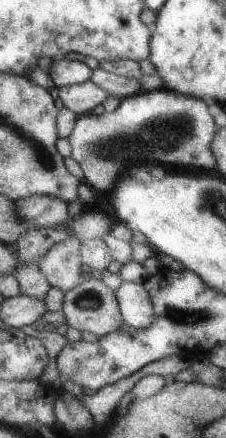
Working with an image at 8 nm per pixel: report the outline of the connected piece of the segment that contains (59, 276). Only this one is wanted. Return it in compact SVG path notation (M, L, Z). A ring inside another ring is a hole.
M69 238L52 245L38 261L39 271L46 277L48 284L60 289L63 293L81 283L81 263L79 255L80 241L77 238Z

